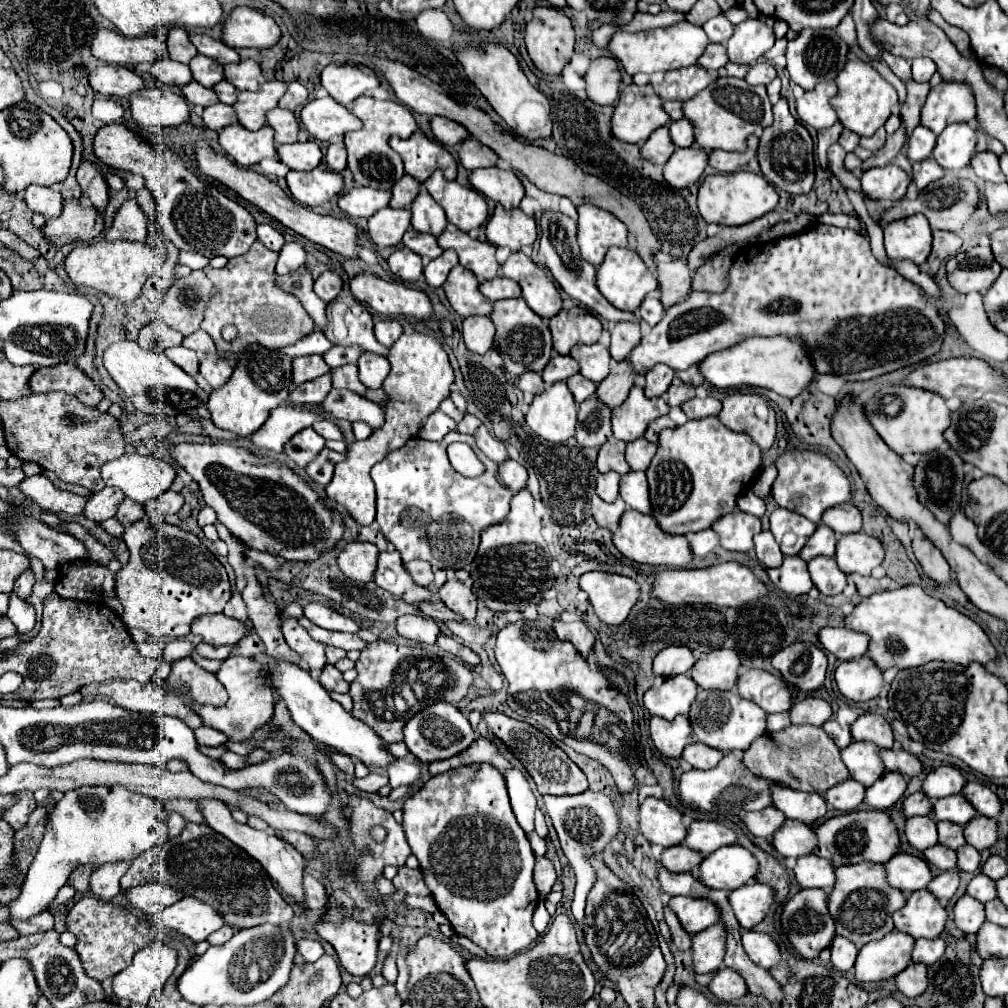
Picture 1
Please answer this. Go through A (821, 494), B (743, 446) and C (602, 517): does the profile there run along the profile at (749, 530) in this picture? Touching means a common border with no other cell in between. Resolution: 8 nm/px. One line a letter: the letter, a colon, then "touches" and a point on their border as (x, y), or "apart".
A: apart
B: touches (722, 516)
C: apart

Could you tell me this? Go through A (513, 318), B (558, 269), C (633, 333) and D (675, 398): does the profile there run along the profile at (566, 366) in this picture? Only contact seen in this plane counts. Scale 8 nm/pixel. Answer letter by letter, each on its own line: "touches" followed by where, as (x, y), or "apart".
A: touches (547, 363)
B: apart
C: apart
D: apart

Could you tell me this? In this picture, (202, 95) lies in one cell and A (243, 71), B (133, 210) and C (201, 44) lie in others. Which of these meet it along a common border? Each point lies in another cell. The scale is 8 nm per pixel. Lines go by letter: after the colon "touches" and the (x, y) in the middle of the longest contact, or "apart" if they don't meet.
A: apart
B: apart
C: apart

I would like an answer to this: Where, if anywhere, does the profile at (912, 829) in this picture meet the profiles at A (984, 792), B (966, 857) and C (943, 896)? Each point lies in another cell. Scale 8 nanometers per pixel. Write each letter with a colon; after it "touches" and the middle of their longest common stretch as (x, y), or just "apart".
A: apart
B: apart
C: apart

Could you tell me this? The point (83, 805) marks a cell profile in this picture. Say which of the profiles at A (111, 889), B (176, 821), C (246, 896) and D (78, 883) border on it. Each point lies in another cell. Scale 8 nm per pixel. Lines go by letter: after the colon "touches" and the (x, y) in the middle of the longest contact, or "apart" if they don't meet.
A: touches (105, 863)
B: touches (167, 825)
C: touches (150, 848)
D: touches (78, 866)

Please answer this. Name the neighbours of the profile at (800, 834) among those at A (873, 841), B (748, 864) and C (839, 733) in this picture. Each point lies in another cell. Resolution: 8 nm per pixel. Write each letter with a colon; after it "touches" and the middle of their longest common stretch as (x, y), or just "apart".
A: touches (816, 840)
B: apart
C: apart

